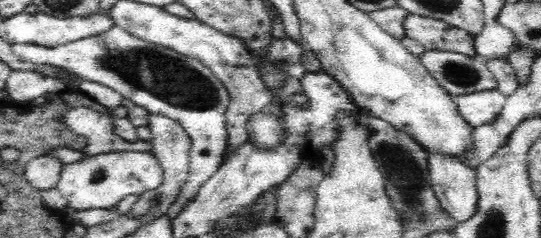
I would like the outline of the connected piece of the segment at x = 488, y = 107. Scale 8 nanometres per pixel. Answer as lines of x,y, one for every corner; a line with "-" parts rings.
500,90
453,97
461,115
475,128
491,125
504,112
505,96

